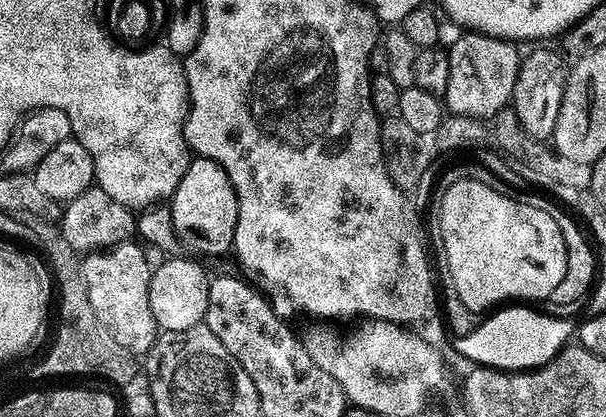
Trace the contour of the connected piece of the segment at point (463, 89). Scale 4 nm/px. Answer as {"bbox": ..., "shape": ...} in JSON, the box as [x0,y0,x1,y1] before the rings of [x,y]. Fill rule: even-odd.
{"bbox":[443,31,522,119],"shape":[[[472,31],[462,34],[454,45],[448,46],[451,75],[447,75],[443,104],[450,114],[458,117],[492,119],[500,109],[510,104],[522,54],[517,53],[518,46],[514,42],[504,37],[491,37],[488,33]]]}

